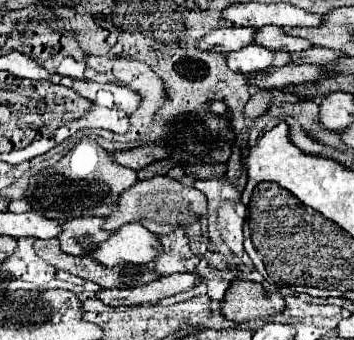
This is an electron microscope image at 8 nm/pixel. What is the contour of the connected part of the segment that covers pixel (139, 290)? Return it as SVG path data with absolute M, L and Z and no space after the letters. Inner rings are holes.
M174 273L174 275L160 277L158 281L134 287L134 289L100 289L96 293L96 297L112 307L156 303L164 297L170 297L170 295L190 289L194 283L198 283L198 279L200 277L194 273Z

